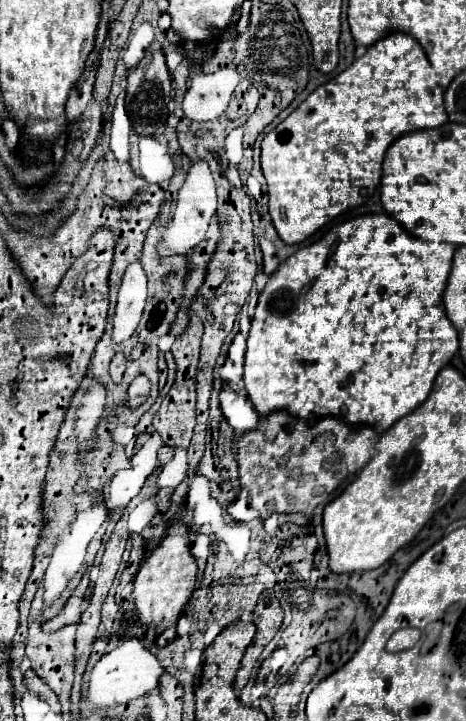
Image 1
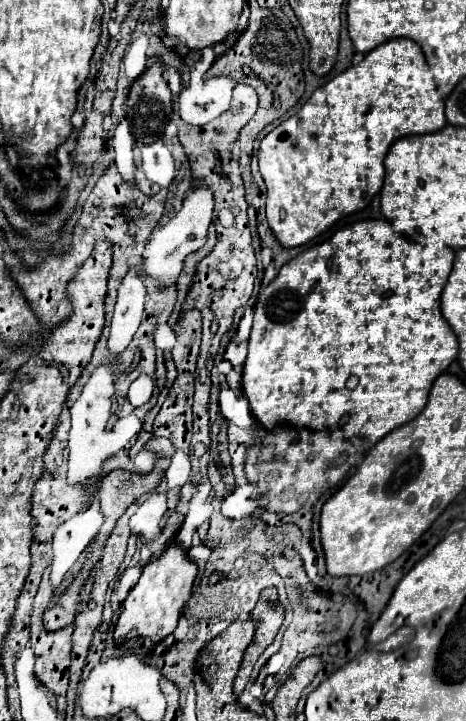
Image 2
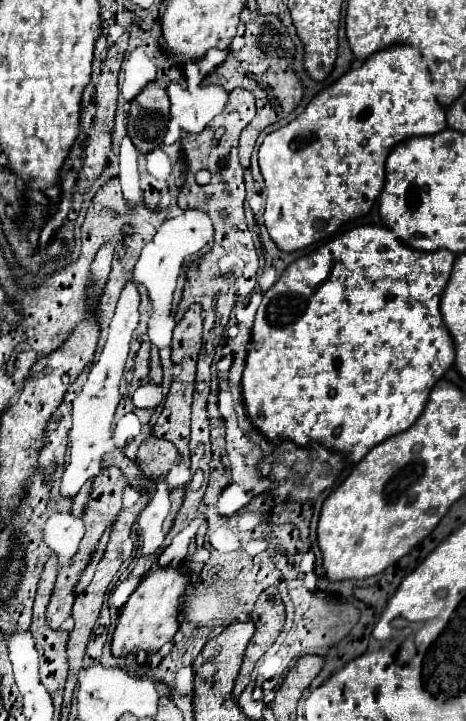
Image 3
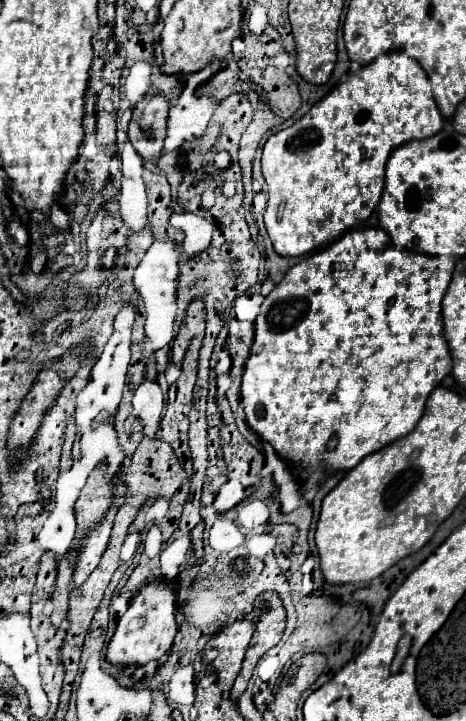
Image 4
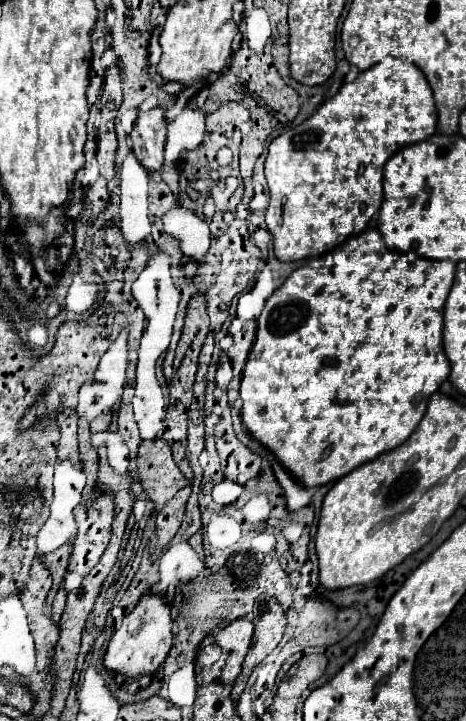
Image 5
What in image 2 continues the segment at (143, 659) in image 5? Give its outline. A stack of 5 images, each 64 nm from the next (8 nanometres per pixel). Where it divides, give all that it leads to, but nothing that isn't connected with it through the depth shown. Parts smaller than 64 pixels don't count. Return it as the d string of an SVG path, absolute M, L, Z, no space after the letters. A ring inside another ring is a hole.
M176 540L168 542L164 554L160 554L158 558L152 558L142 568L138 584L126 596L126 600L122 604L122 614L120 614L116 630L114 630L114 642L122 644L134 636L140 636L140 638L150 638L156 644L164 636L172 634L178 624L178 618L182 616L186 602L192 596L192 586L194 586L196 574L198 574L198 568L192 560L188 560L184 548L180 548L180 544L176 544Z

